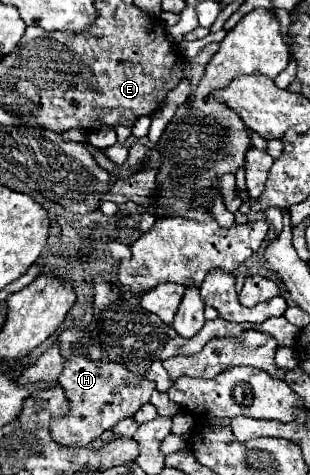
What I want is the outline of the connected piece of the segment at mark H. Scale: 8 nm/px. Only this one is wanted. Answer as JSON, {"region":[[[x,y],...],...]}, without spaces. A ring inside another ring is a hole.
{"region":[[[66,329],[60,333],[58,341],[62,343],[62,355],[66,359],[58,381],[72,403],[72,409],[66,417],[52,419],[50,423],[52,437],[60,445],[88,445],[120,419],[132,417],[144,403],[150,401],[150,395],[156,389],[154,381],[136,377],[128,373],[124,365],[112,363],[100,349],[98,337],[94,333],[82,329]]]}

